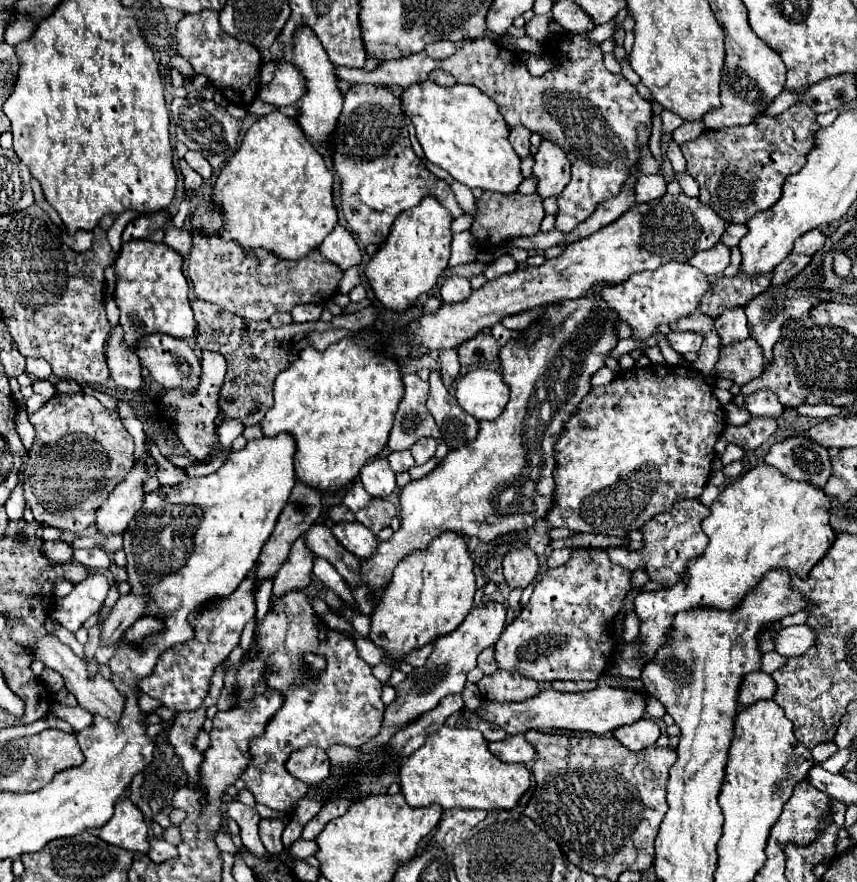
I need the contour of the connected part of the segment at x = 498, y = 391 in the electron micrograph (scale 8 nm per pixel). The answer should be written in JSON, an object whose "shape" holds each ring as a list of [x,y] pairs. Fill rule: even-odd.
{"shape":[[[472,369],[458,379],[454,395],[466,413],[482,421],[496,419],[504,411],[510,399],[510,389],[498,371]]]}

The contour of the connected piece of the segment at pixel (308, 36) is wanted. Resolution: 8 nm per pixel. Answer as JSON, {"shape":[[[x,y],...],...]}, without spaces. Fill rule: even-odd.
{"shape":[[[300,27],[294,33],[294,47],[284,49],[284,59],[296,63],[296,67],[302,71],[302,75],[306,77],[306,83],[308,83],[308,93],[300,101],[296,101],[296,104],[282,107],[264,103],[256,97],[246,109],[249,114],[256,116],[264,116],[278,109],[287,117],[296,119],[298,125],[302,127],[302,131],[308,133],[316,145],[326,149],[330,145],[330,137],[332,137],[332,131],[336,127],[336,121],[338,121],[338,115],[340,115],[340,109],[342,109],[342,101],[344,101],[342,93],[338,89],[334,65],[330,63],[326,51],[320,47],[320,41],[316,39],[316,35],[308,27]]]}

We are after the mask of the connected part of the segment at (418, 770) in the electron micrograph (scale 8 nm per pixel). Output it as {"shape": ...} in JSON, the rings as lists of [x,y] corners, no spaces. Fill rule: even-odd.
{"shape":[[[442,725],[400,765],[400,793],[410,807],[436,803],[442,809],[512,809],[528,787],[528,769],[520,763],[508,765],[496,759],[476,729],[452,729]]]}

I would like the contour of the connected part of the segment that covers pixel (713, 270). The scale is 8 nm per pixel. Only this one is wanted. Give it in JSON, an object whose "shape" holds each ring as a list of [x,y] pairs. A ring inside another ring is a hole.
{"shape":[[[724,243],[714,245],[708,251],[700,251],[690,259],[692,267],[698,267],[706,275],[720,275],[730,265],[730,249]]]}

